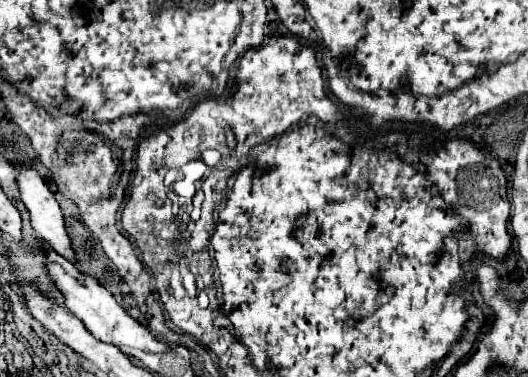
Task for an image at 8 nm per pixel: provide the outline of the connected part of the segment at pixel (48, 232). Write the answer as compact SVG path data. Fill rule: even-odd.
M19 163L17 183L21 191L21 201L29 209L33 229L39 233L39 237L51 243L51 247L61 257L75 261L75 253L63 225L61 207L49 187L43 183L41 175L31 167L31 163Z

